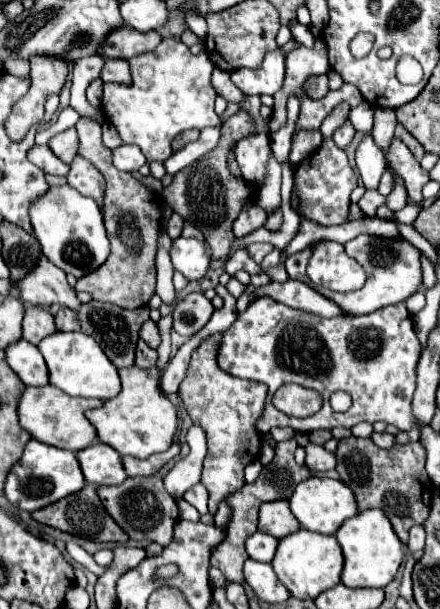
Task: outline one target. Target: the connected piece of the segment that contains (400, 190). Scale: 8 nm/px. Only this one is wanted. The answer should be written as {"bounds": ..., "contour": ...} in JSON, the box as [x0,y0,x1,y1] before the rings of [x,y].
{"bounds":[385,164,407,212],"contour":[[[387,164],[387,168],[385,168],[393,178],[397,178],[397,186],[391,190],[391,194],[386,197],[386,206],[393,210],[393,212],[397,212],[397,210],[401,210],[403,207],[407,205],[407,190],[405,190],[405,184],[403,184],[403,178]]]}

